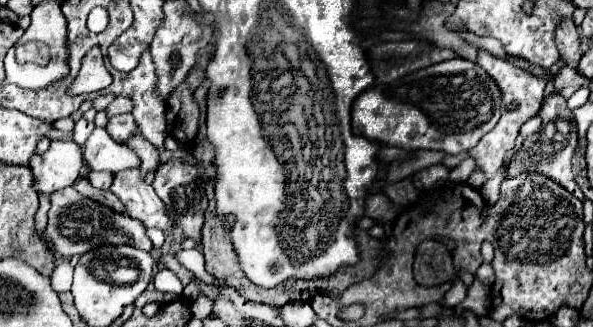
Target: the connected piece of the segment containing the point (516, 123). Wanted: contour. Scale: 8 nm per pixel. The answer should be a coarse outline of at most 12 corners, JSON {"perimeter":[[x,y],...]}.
{"perimeter":[[479,52],[501,90],[501,120],[469,156],[491,176],[521,124],[543,104],[545,82]]}

